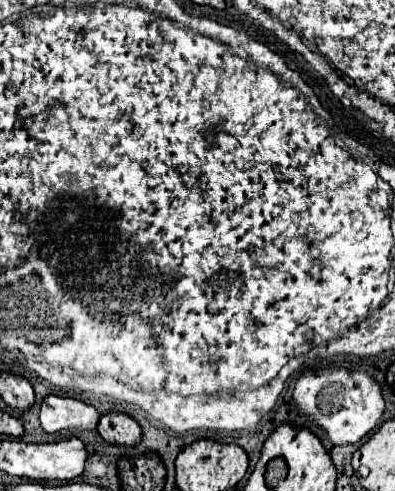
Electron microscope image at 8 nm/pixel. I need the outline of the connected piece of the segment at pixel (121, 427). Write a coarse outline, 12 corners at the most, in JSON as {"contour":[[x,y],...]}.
{"contour":[[128,414],[102,416],[104,442],[138,446],[142,430]]}

